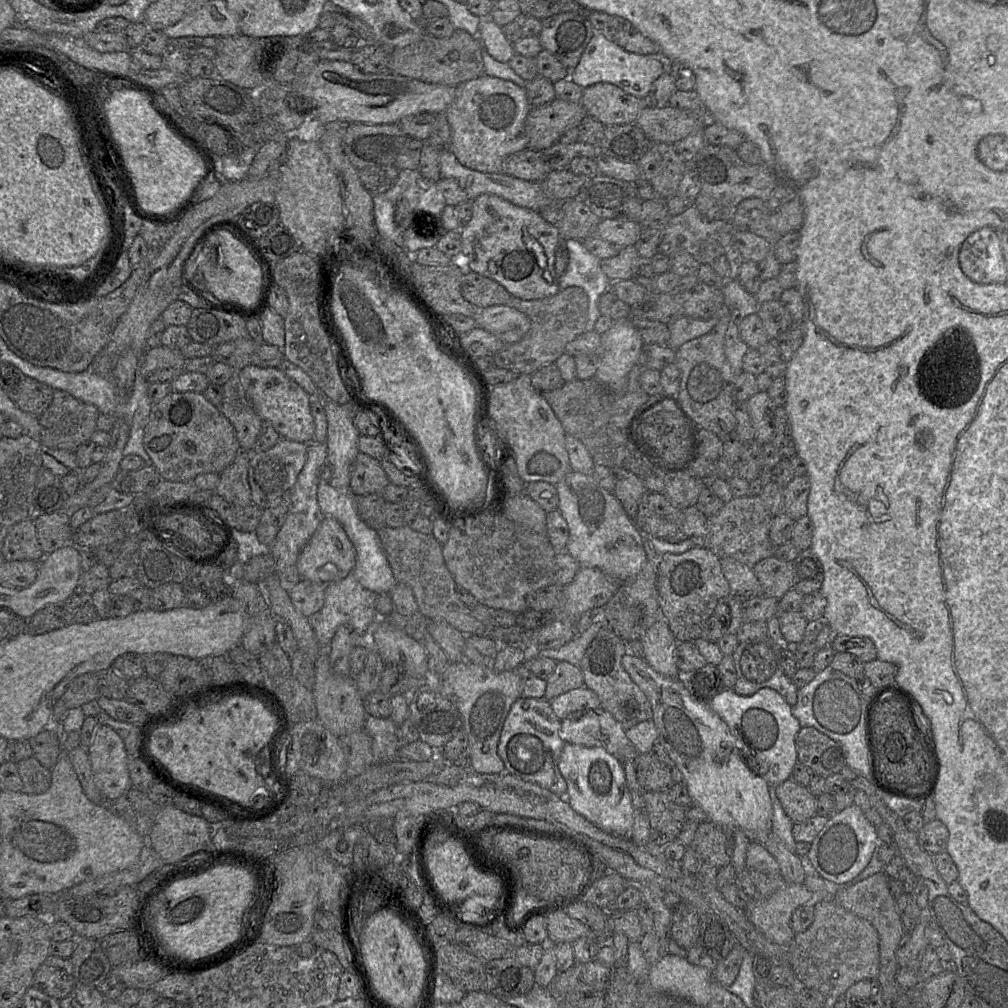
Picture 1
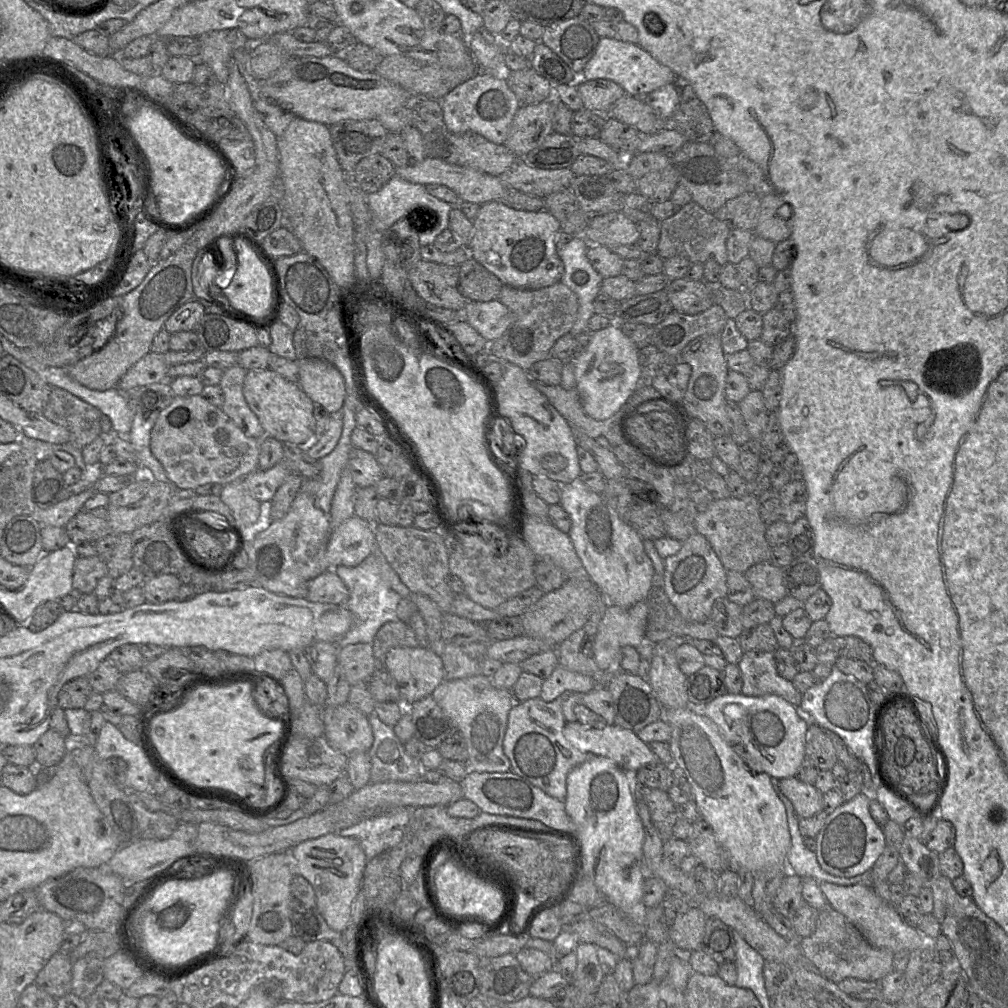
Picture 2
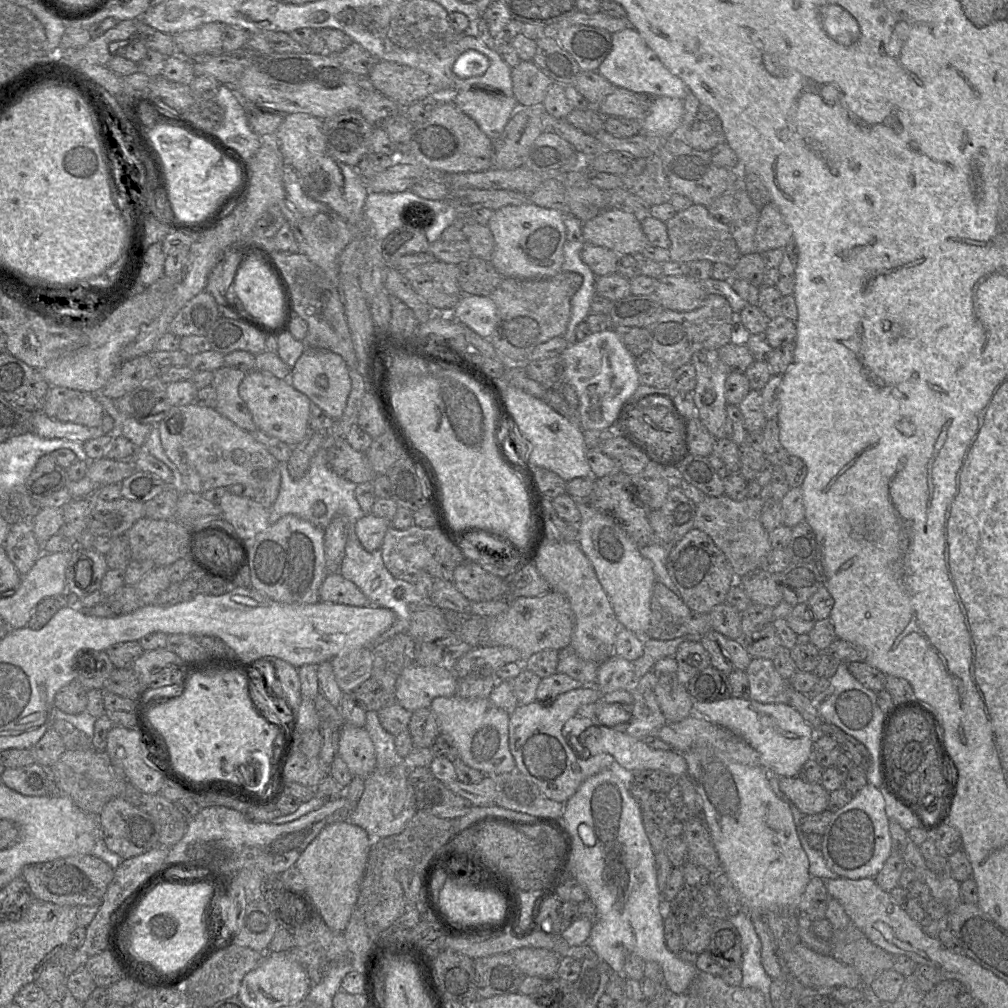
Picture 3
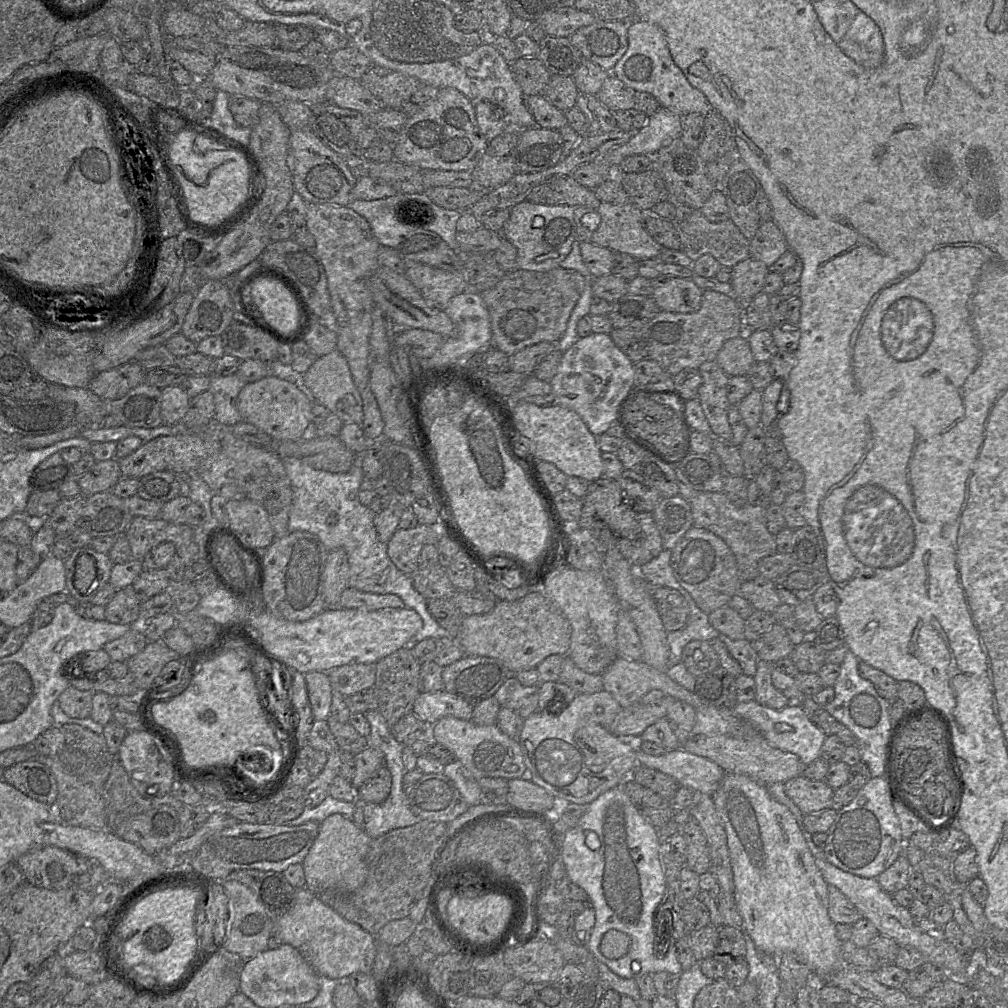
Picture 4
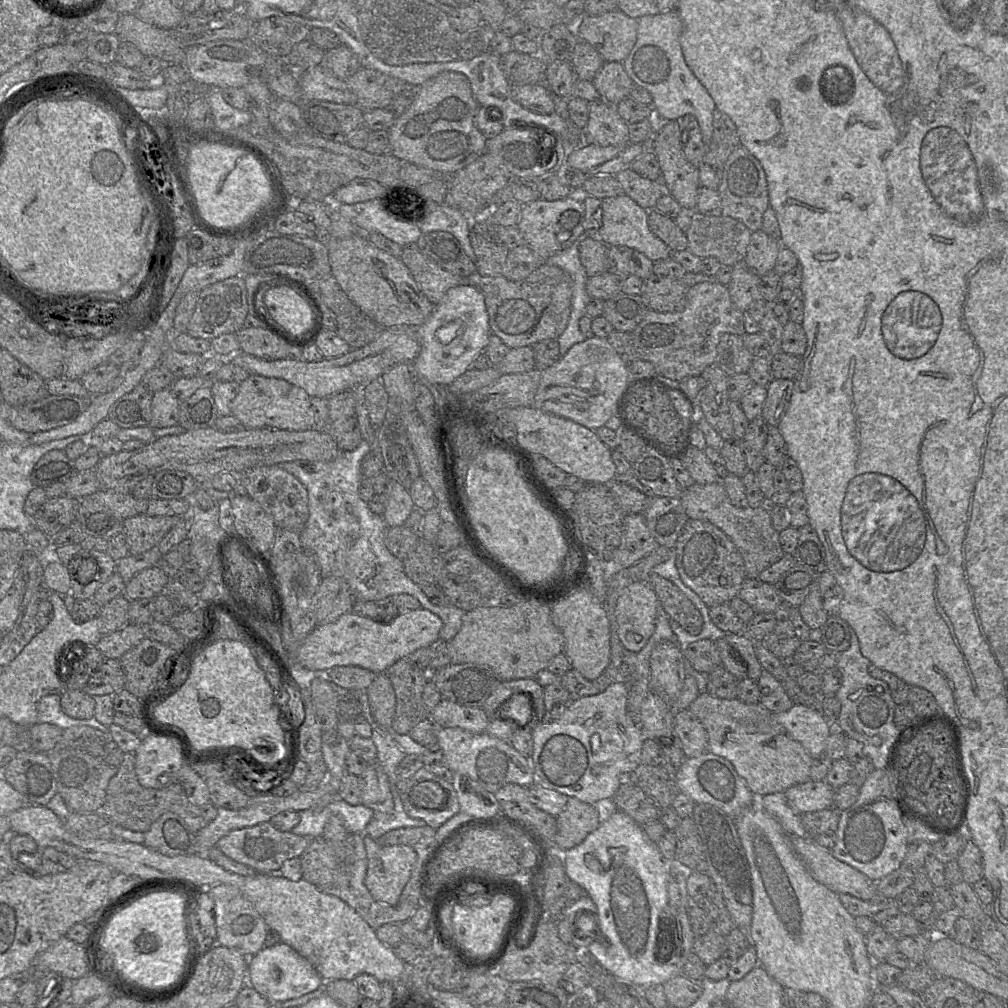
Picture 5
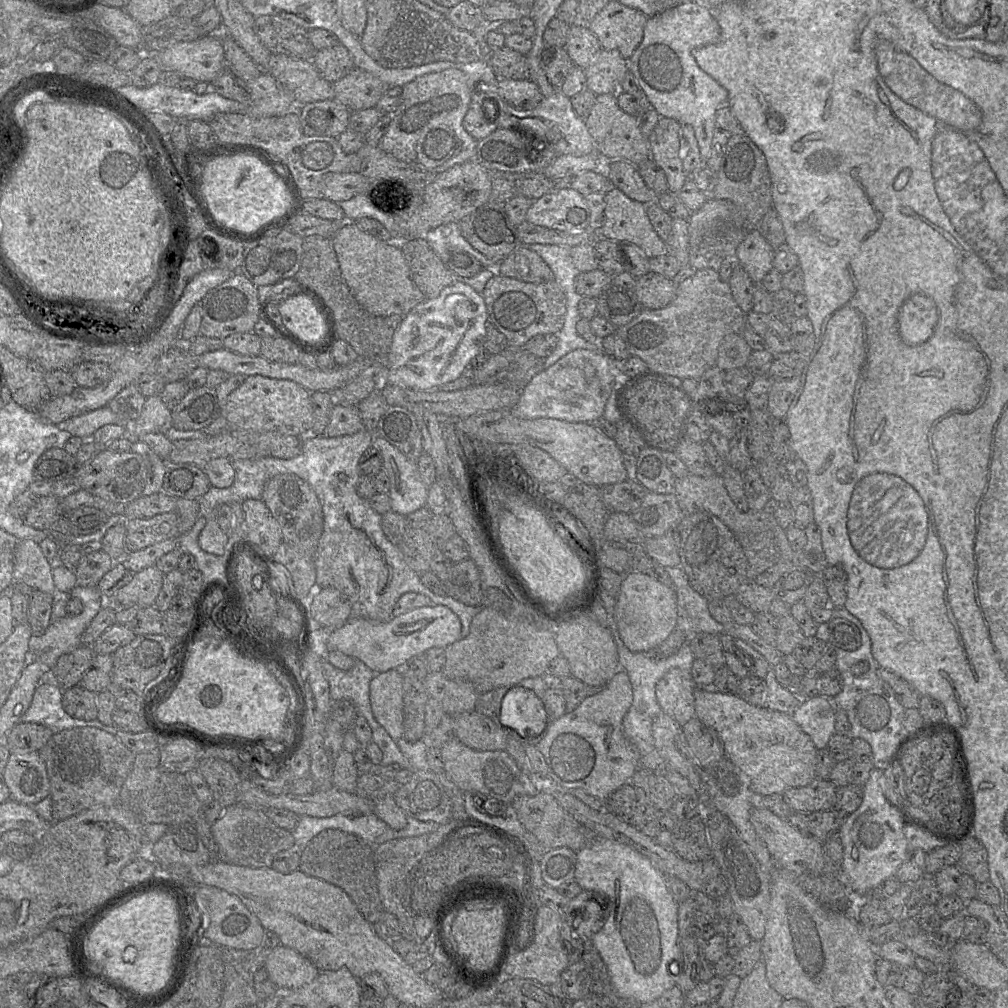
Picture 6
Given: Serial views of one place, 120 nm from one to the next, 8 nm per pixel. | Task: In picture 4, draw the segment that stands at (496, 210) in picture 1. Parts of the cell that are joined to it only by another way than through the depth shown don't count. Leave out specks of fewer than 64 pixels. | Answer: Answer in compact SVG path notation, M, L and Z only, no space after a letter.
M523 201L510 208L510 216L501 230L517 250L517 269L545 272L560 267L576 240L574 208L562 204L536 204Z

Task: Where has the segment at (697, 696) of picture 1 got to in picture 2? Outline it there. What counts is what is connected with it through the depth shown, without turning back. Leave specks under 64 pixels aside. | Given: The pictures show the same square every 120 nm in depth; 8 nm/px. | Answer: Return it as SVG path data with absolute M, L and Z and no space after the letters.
M705 664L696 672L686 675L686 691L689 702L706 705L727 693L722 671Z

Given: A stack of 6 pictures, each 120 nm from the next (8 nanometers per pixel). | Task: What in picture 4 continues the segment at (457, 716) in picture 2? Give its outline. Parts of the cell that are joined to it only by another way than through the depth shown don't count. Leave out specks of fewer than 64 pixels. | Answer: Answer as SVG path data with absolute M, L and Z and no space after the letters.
M445 716L430 727L430 739L447 747L475 779L502 778L507 781L527 776L523 753L517 740L504 734L498 726L481 726L472 720Z

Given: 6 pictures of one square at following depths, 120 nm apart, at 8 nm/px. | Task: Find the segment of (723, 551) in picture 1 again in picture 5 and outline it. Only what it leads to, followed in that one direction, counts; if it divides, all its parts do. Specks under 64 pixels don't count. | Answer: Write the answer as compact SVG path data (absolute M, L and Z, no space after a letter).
M721 480L707 485L694 483L681 490L680 499L689 519L708 521L728 536L742 556L747 579L757 579L762 571L785 555L770 513L762 507L734 506Z

